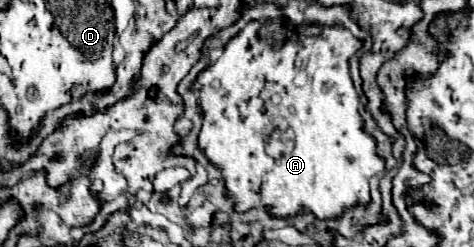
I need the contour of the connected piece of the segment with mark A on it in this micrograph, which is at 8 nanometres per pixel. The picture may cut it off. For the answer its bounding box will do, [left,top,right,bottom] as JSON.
[197,22,383,220]

